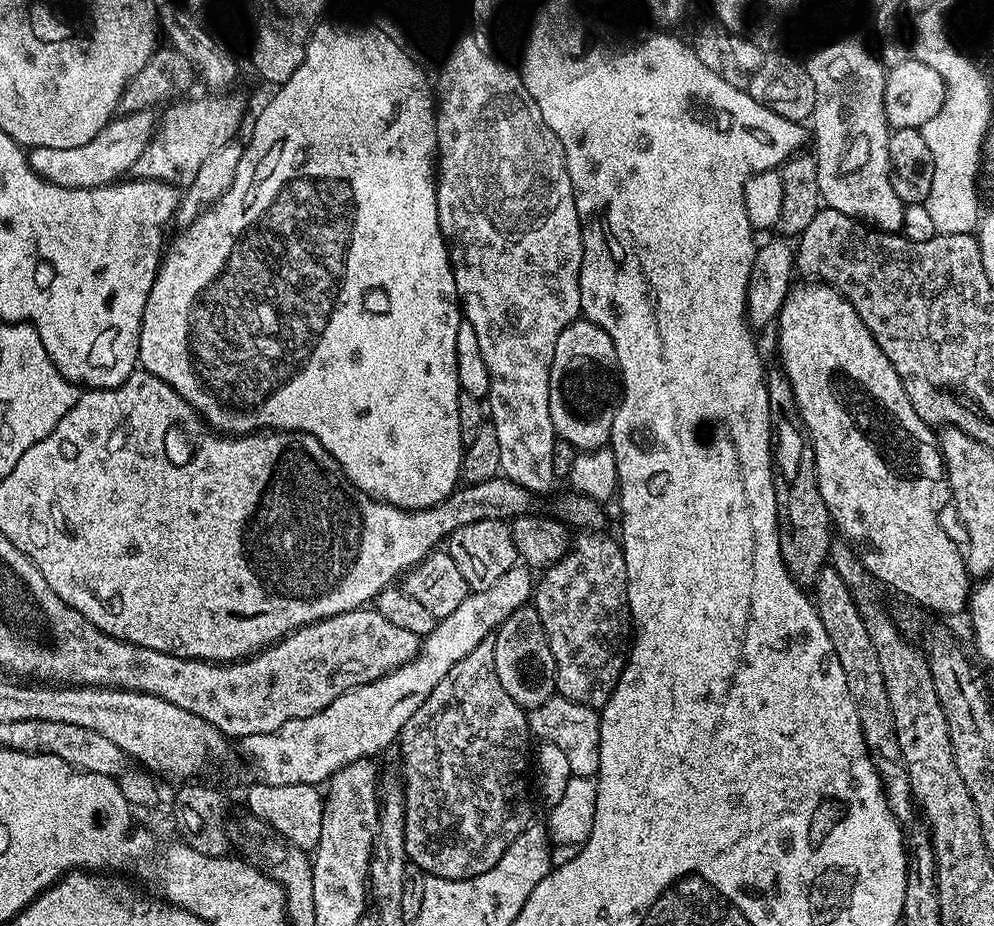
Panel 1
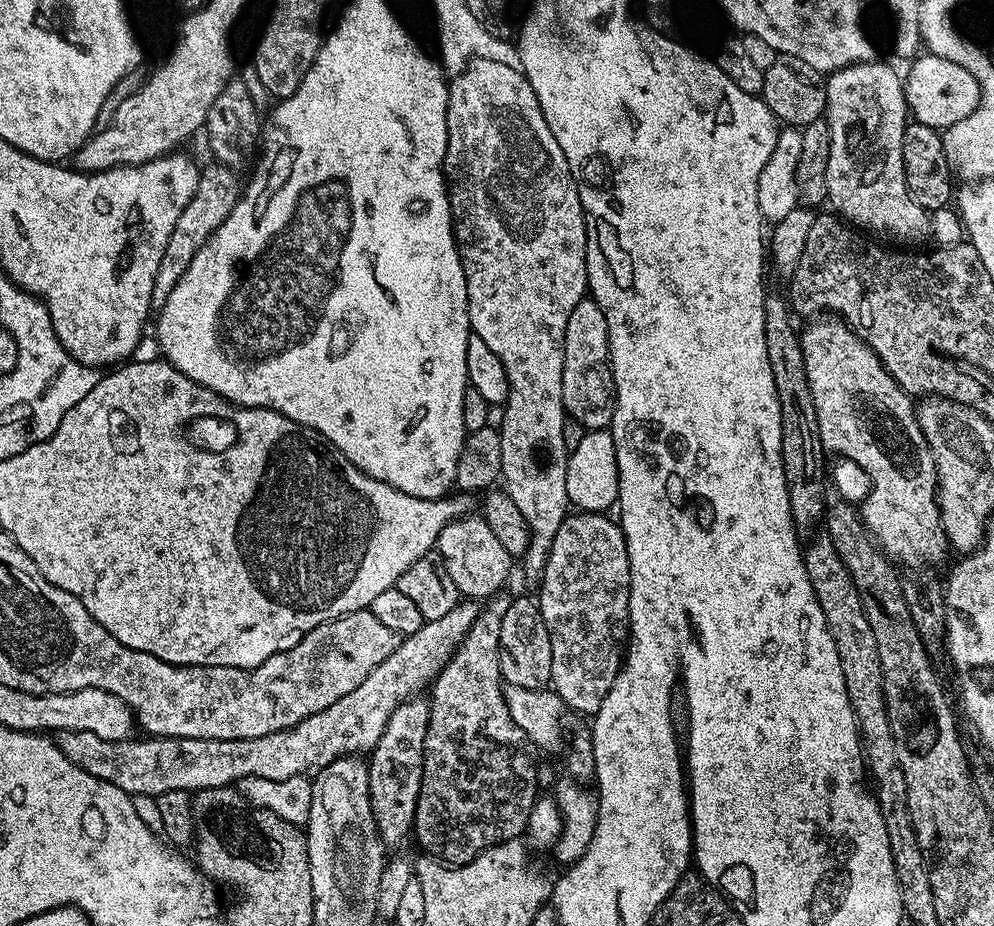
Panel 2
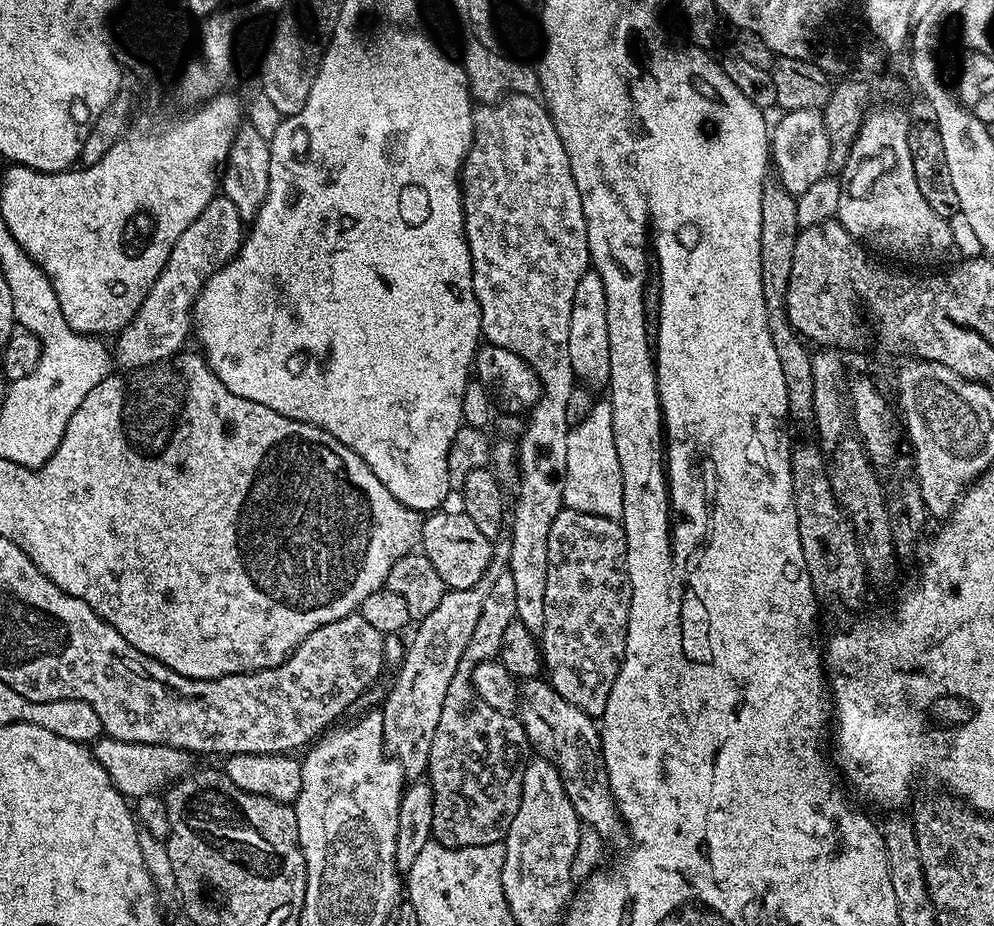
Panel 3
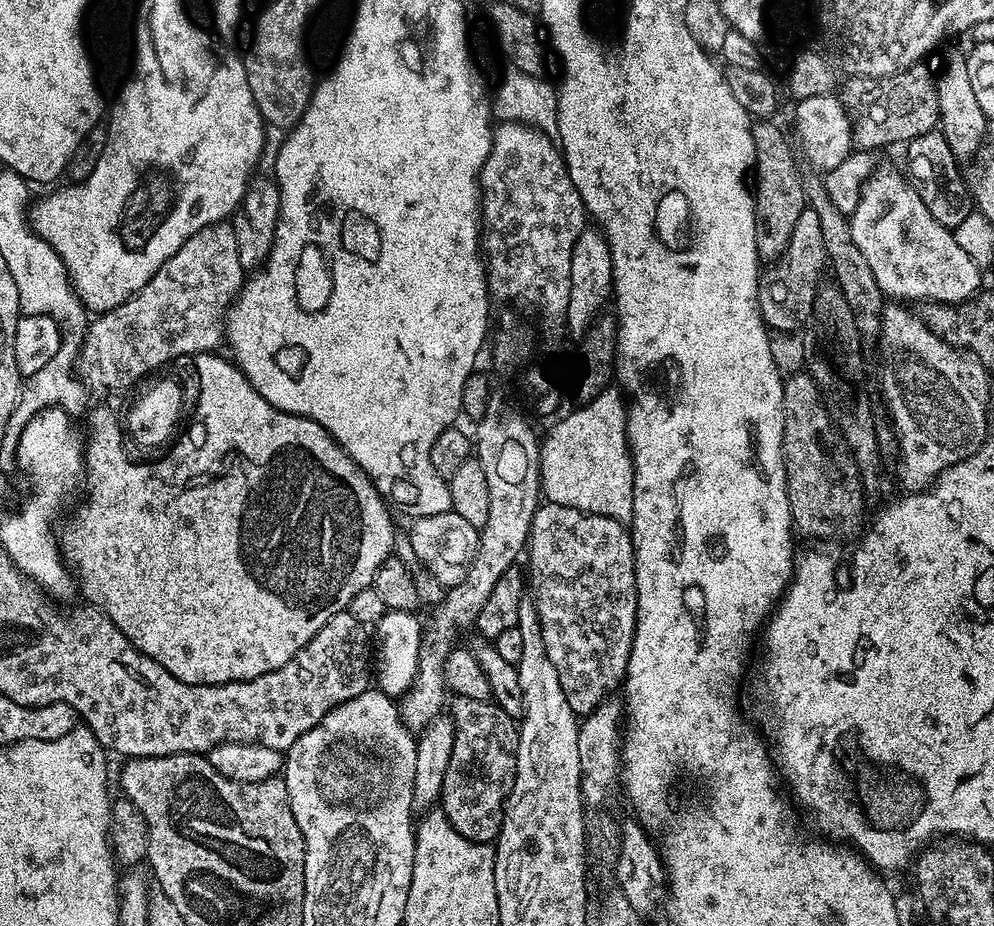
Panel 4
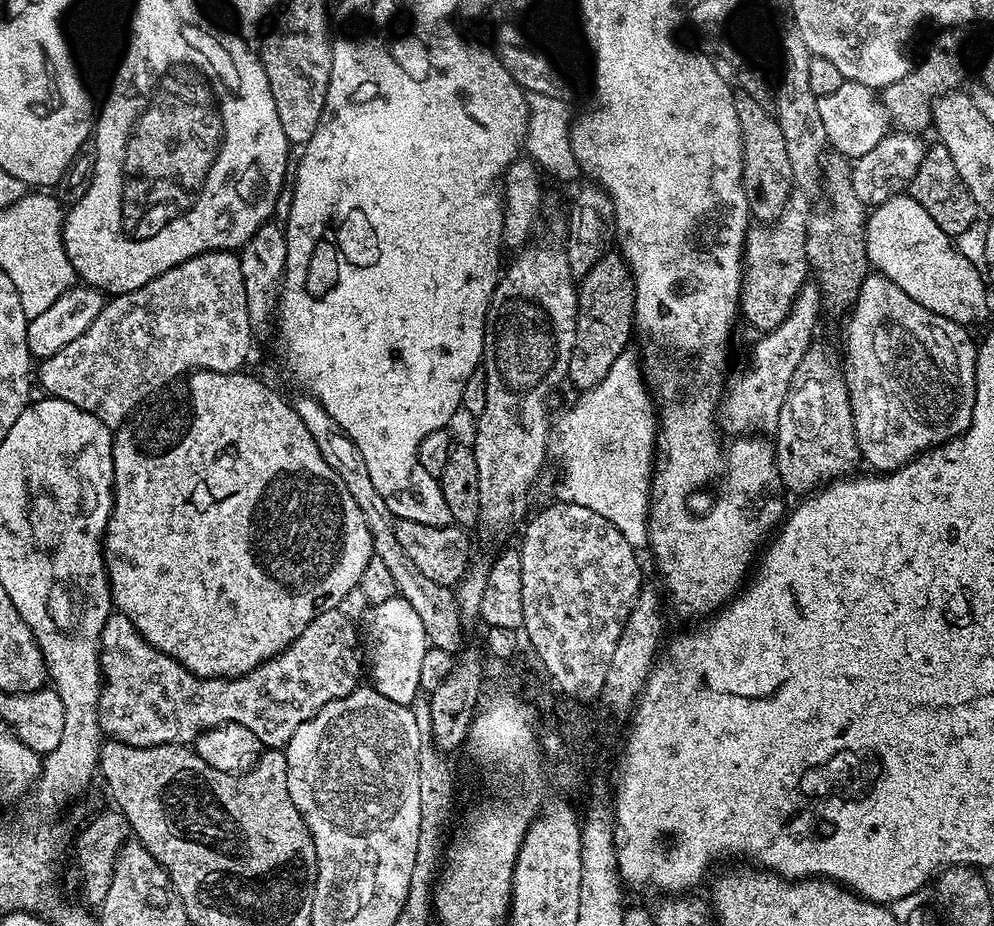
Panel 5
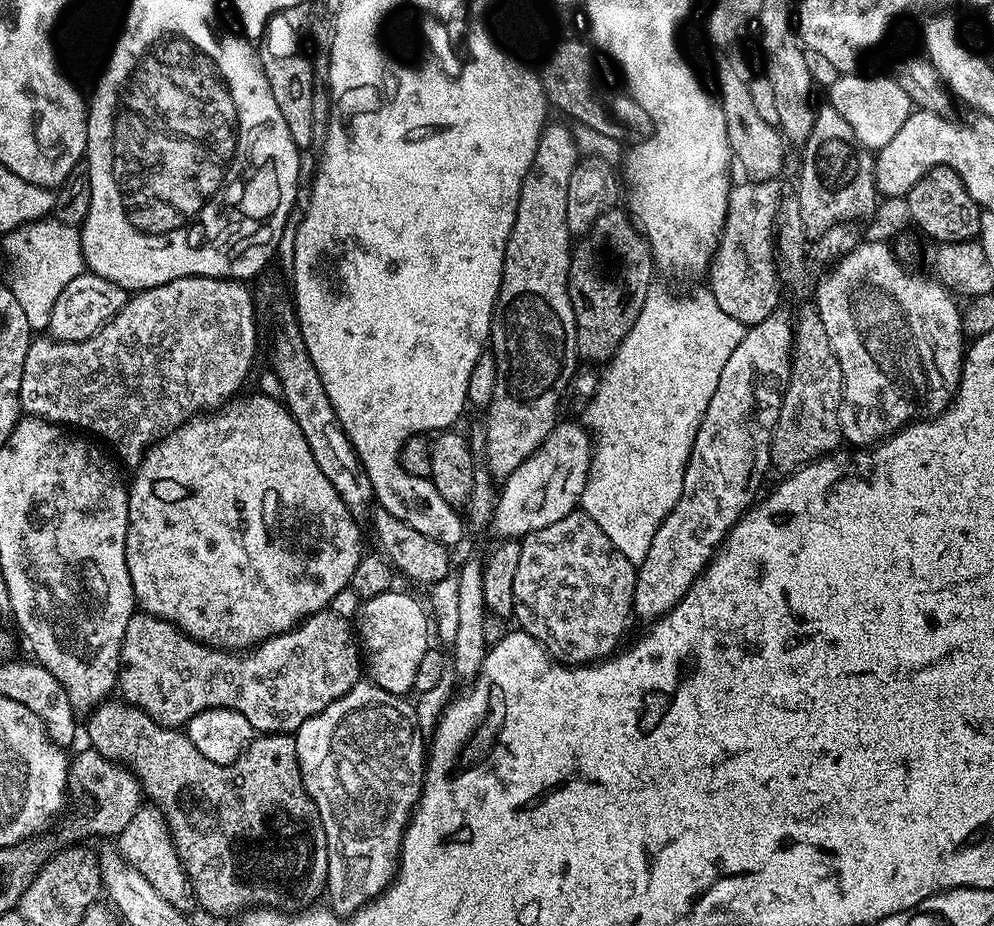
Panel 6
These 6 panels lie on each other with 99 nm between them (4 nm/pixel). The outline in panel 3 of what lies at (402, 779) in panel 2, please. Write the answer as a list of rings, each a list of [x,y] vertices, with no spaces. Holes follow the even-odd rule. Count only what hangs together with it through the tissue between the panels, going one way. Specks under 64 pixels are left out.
[[[497,543],[492,550],[490,566],[480,581],[466,590],[454,588],[445,591],[442,602],[438,602],[438,607],[415,625],[416,633],[412,641],[407,641],[404,658],[398,665],[400,673],[382,705],[384,747],[388,755],[400,763],[405,777],[420,778],[428,771],[430,746],[434,742],[434,730],[438,730],[438,718],[442,718],[442,702],[446,702],[450,678],[460,672],[460,659],[478,617],[482,615],[482,602],[486,602],[486,593],[498,579],[498,574],[507,572],[509,558],[510,543]]]

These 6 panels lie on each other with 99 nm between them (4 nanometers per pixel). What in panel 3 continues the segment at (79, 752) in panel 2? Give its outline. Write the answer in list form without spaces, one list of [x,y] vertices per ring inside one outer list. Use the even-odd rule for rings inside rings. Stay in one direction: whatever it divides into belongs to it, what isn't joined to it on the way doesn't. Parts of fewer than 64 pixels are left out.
[[[104,736],[97,739],[90,749],[98,766],[102,766],[106,774],[110,774],[110,782],[125,798],[139,798],[159,793],[169,782],[187,776],[194,768],[193,753],[165,744],[122,742],[112,736]]]

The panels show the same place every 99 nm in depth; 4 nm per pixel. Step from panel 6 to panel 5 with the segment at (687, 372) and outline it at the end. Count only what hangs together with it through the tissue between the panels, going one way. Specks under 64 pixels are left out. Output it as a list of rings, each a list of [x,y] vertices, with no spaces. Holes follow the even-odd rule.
[[[629,350],[618,356],[614,365],[610,366],[607,371],[606,378],[602,379],[593,389],[581,391],[576,397],[577,400],[563,409],[564,417],[560,421],[555,421],[554,431],[550,436],[550,452],[553,457],[560,459],[560,496],[561,501],[577,504],[578,506],[586,506],[586,510],[594,510],[594,514],[602,514],[602,518],[606,518],[606,522],[610,522],[610,526],[616,526],[622,532],[622,538],[626,538],[626,542],[630,542],[630,546],[637,550],[643,549],[648,543],[648,510],[652,506],[652,474],[654,471],[654,461],[658,455],[658,408],[654,403],[653,393],[648,392],[648,388],[644,385],[644,376],[640,373],[640,366],[634,354],[635,351]]]

